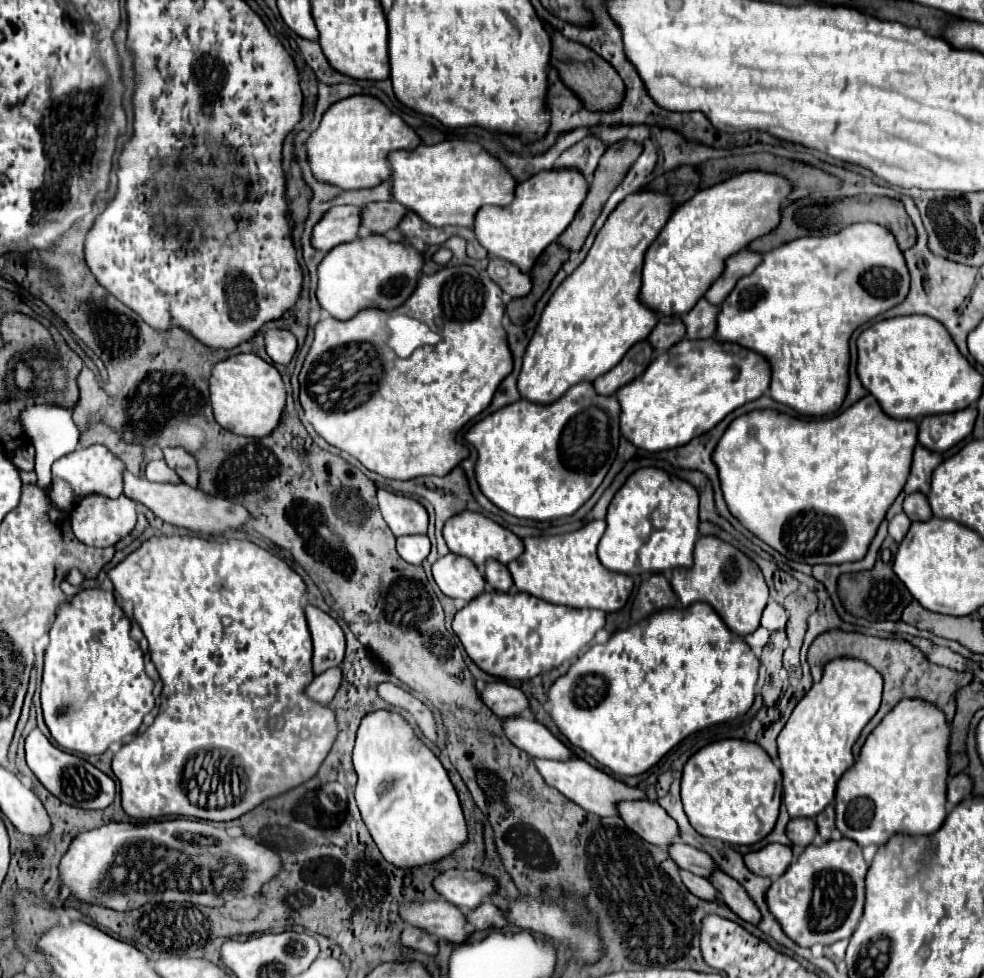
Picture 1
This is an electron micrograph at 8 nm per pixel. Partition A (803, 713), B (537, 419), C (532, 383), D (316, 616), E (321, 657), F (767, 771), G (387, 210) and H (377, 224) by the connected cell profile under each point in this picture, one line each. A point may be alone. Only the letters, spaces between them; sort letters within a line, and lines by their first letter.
A
B
C
D E
F
G H

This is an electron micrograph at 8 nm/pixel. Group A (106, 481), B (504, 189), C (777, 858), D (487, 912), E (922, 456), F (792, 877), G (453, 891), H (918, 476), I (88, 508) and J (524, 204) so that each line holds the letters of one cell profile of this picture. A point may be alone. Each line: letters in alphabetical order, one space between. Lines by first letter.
A
B
C
D
E H
F
G
I
J

